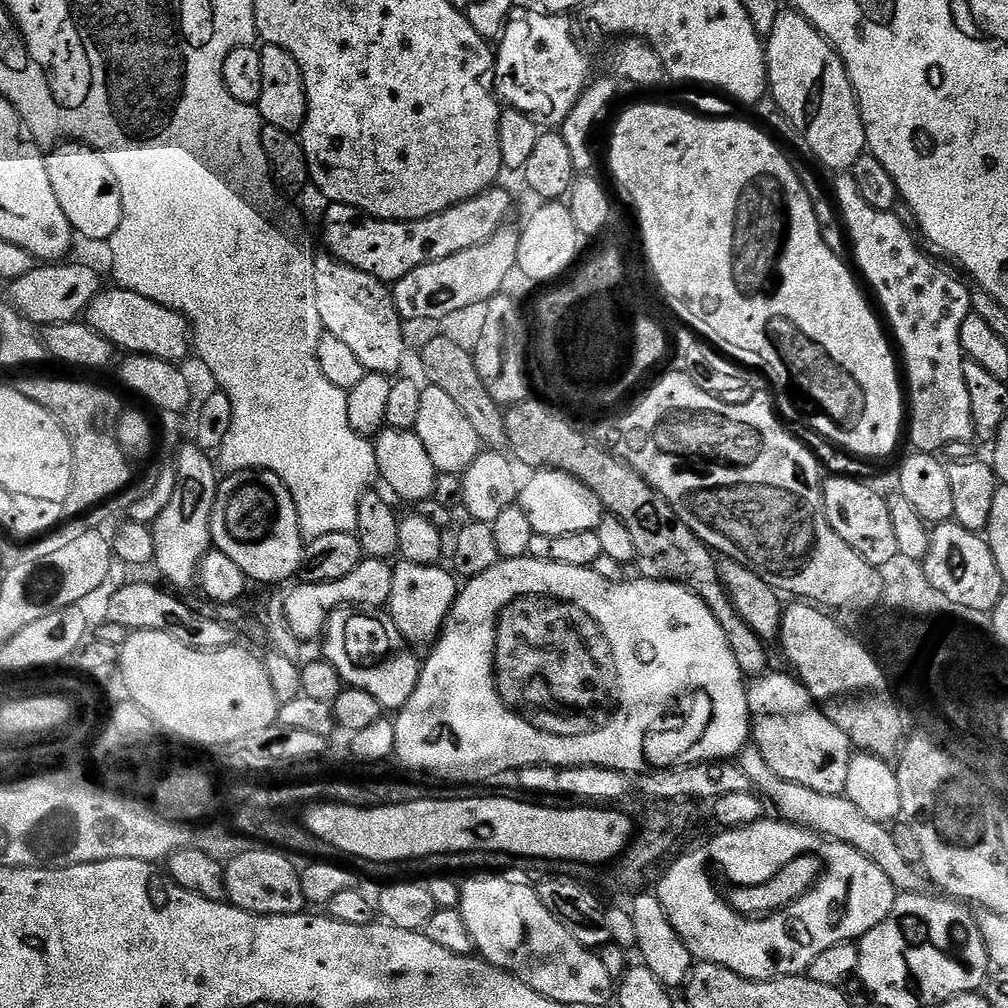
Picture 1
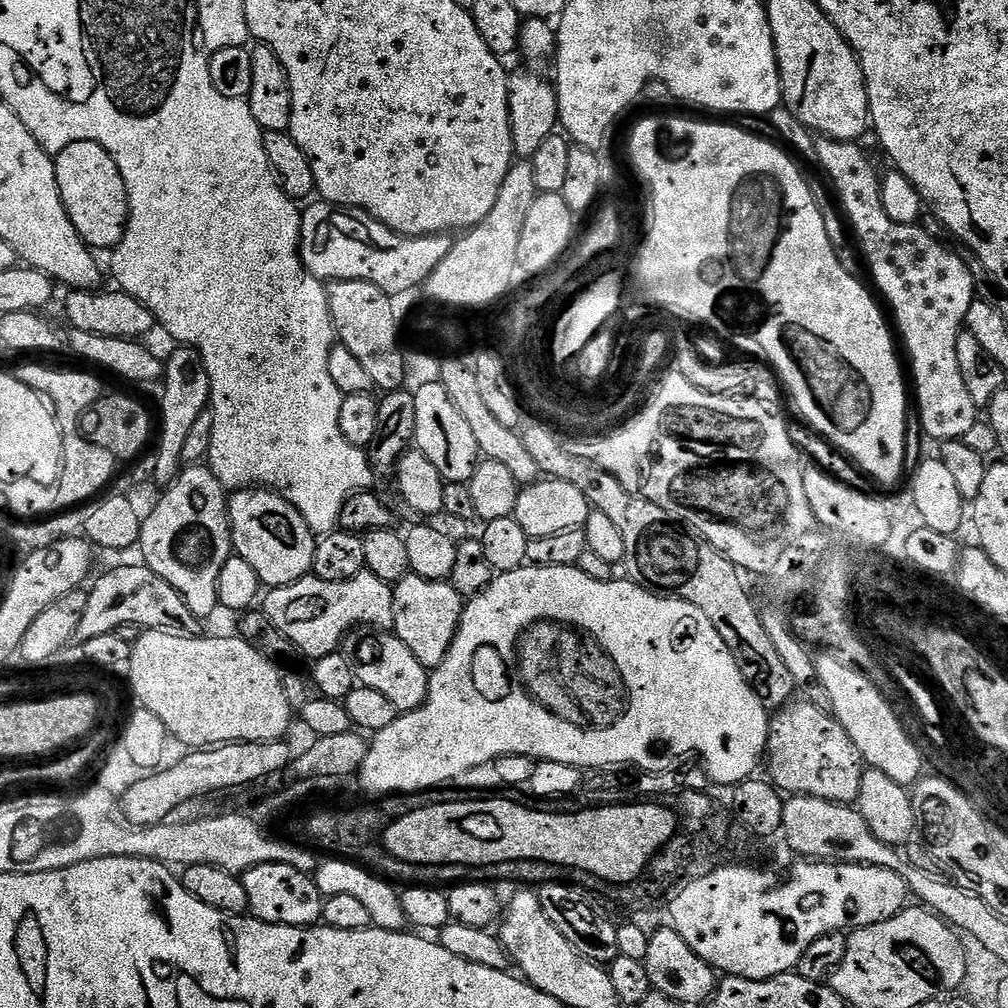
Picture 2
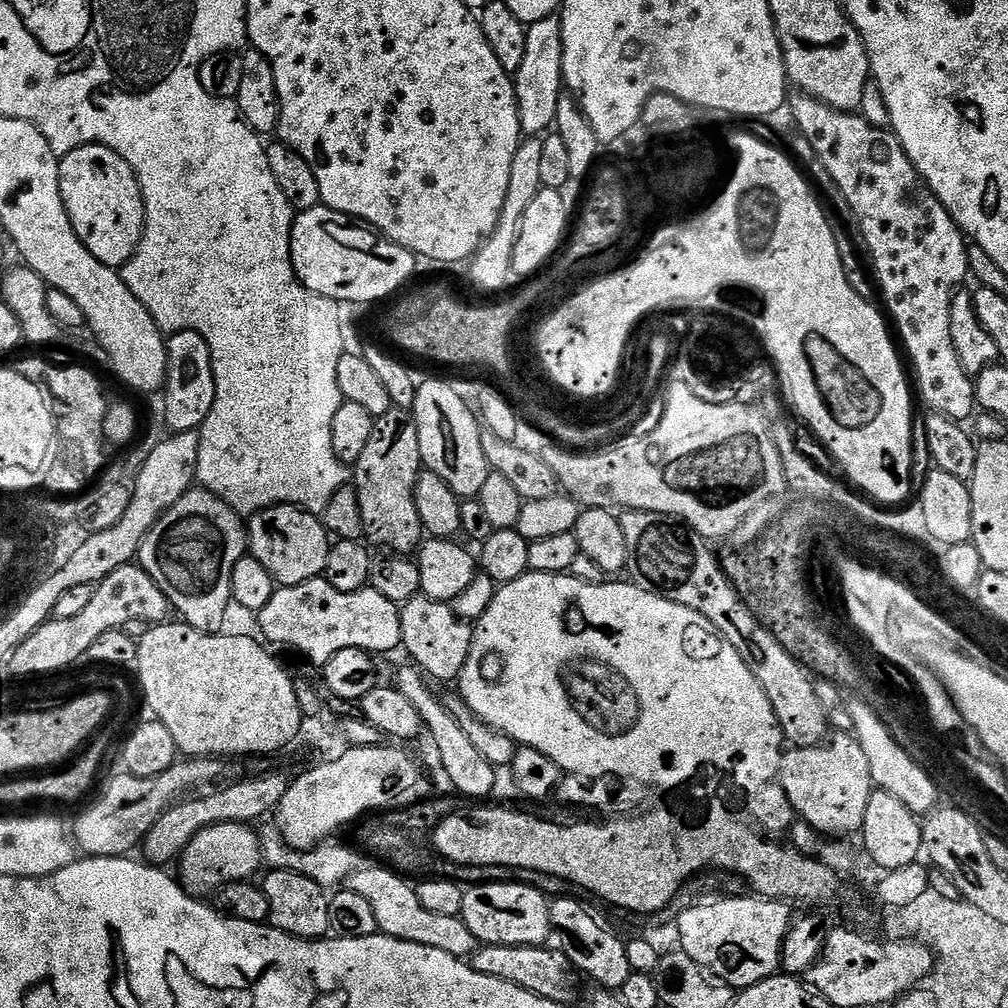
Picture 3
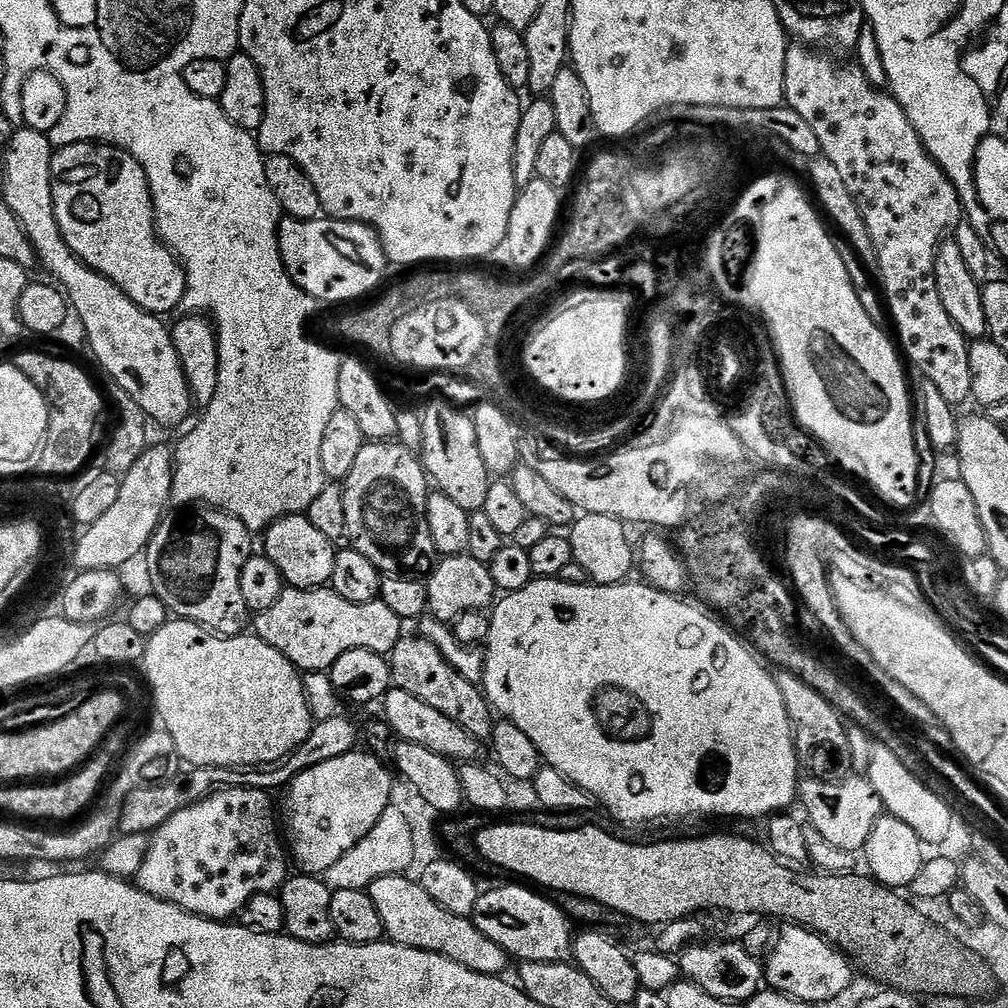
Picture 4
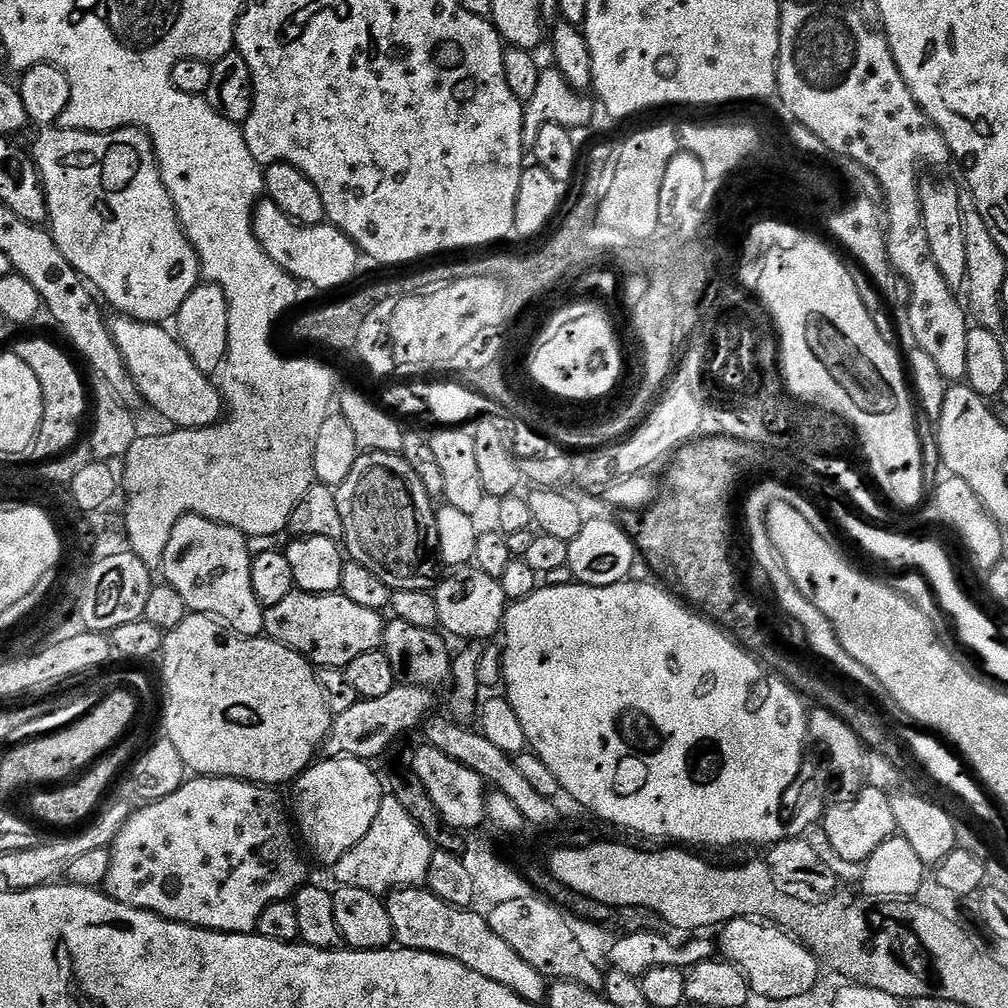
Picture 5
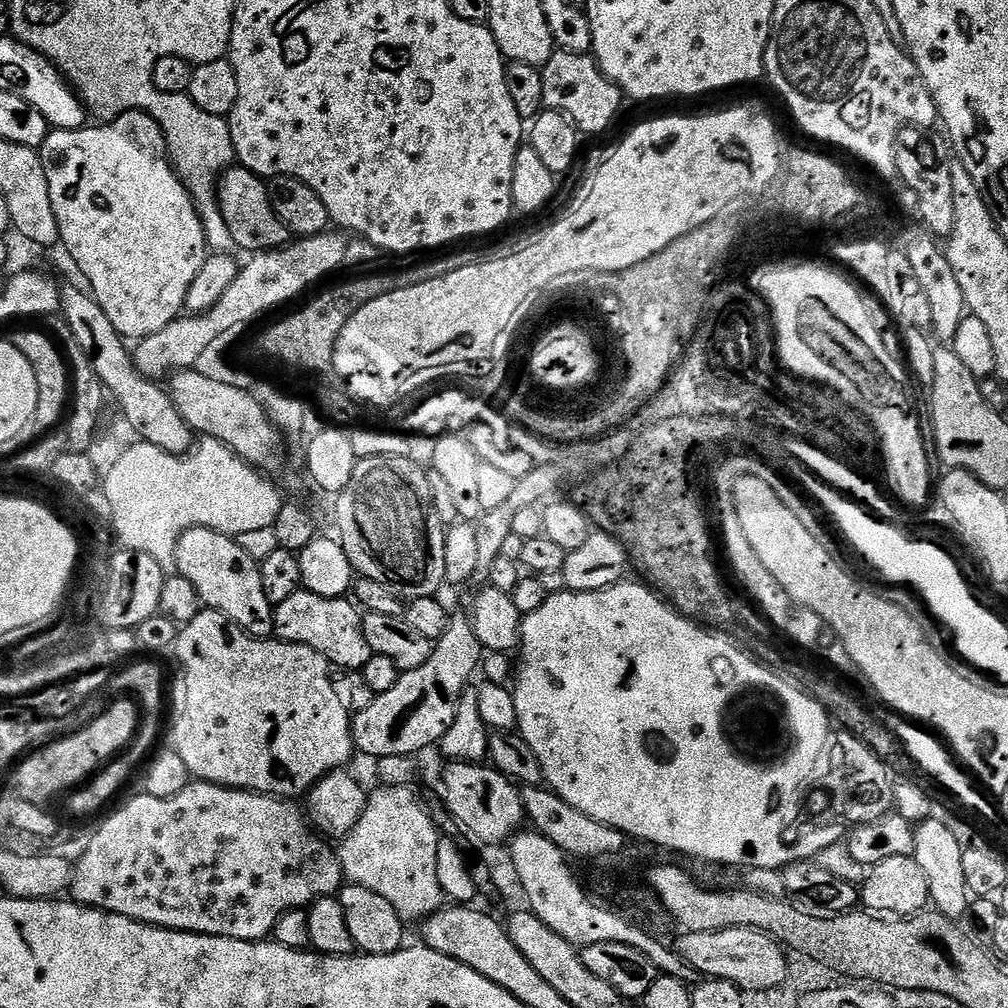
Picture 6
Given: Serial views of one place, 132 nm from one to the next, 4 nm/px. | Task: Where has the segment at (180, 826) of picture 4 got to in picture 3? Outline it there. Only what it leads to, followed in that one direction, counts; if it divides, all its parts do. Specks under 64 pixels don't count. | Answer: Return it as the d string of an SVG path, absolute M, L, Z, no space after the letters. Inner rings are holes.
M215 824L206 830L202 830L186 846L186 850L180 855L178 861L178 879L180 885L191 896L197 898L212 898L221 888L228 884L239 884L253 879L252 876L259 868L262 868L262 853L260 851L260 837L255 827L246 824Z

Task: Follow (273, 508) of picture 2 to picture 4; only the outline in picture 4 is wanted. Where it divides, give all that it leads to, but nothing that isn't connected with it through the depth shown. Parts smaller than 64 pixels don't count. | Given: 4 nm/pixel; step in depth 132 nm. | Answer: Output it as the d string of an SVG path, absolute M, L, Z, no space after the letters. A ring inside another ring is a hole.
M307 515L284 516L280 520L275 520L263 533L264 548L263 555L278 566L282 574L285 585L289 588L323 588L331 585L334 574L334 558L337 554L337 547L326 538L310 522Z

